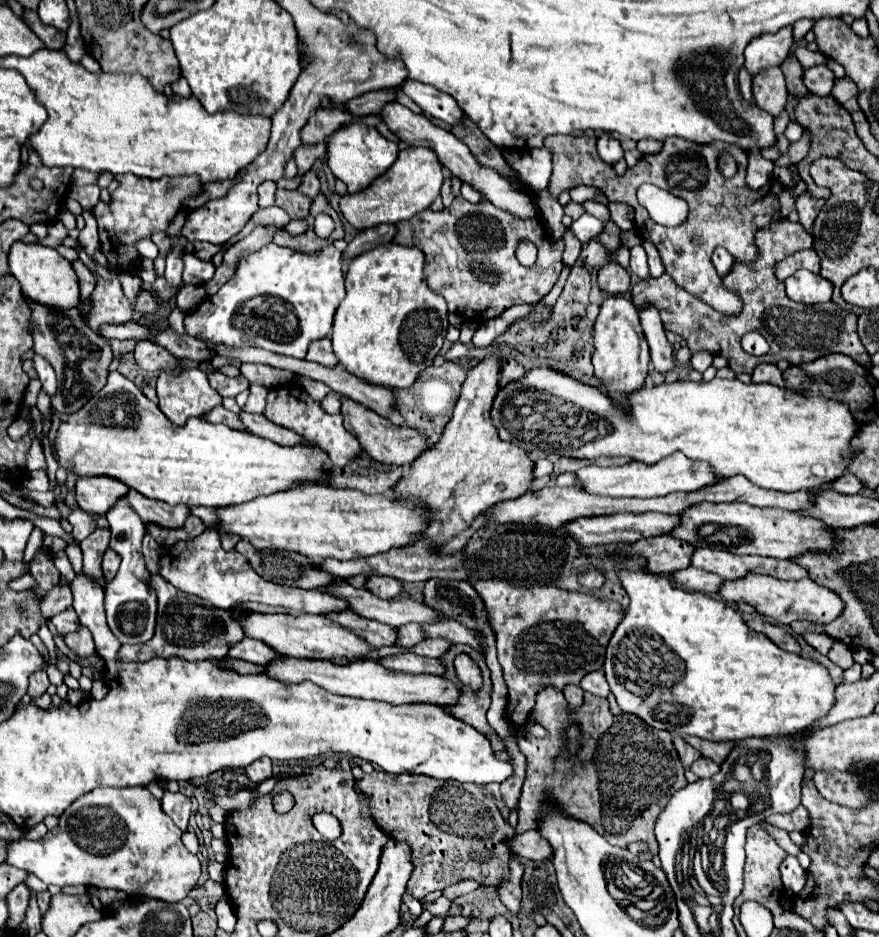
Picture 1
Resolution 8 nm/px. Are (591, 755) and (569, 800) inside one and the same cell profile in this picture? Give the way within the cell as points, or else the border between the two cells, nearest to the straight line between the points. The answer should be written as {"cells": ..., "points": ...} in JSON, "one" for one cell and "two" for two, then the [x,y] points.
{"cells":"one","points":[[573,800]]}

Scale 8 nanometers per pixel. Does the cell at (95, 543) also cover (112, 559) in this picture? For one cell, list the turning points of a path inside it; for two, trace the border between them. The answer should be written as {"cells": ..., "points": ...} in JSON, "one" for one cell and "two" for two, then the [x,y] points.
{"cells":"two","points":[[105,583],[102,574],[101,563],[104,554],[106,553],[106,550],[109,547]]}

